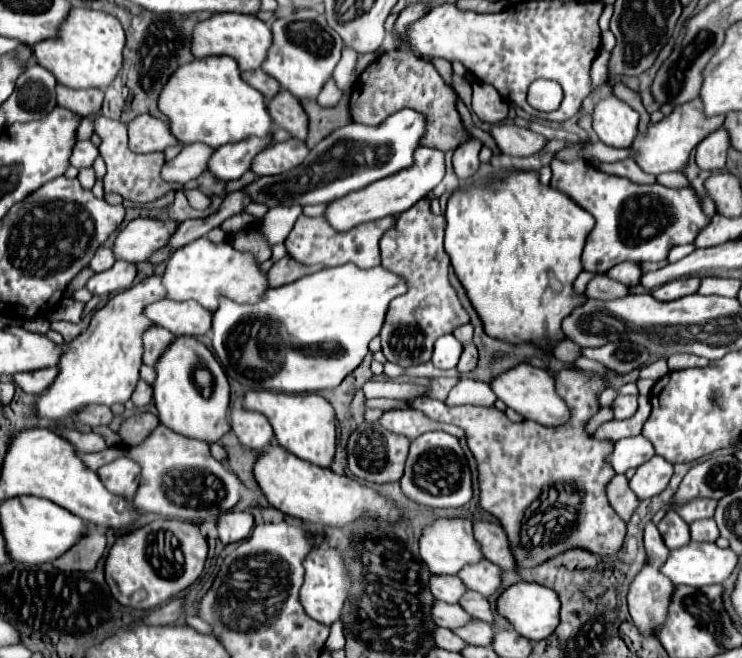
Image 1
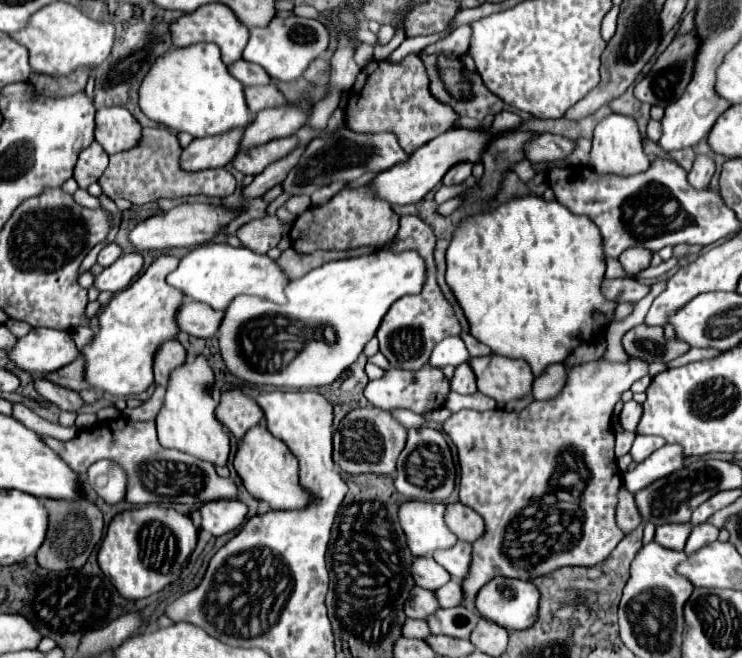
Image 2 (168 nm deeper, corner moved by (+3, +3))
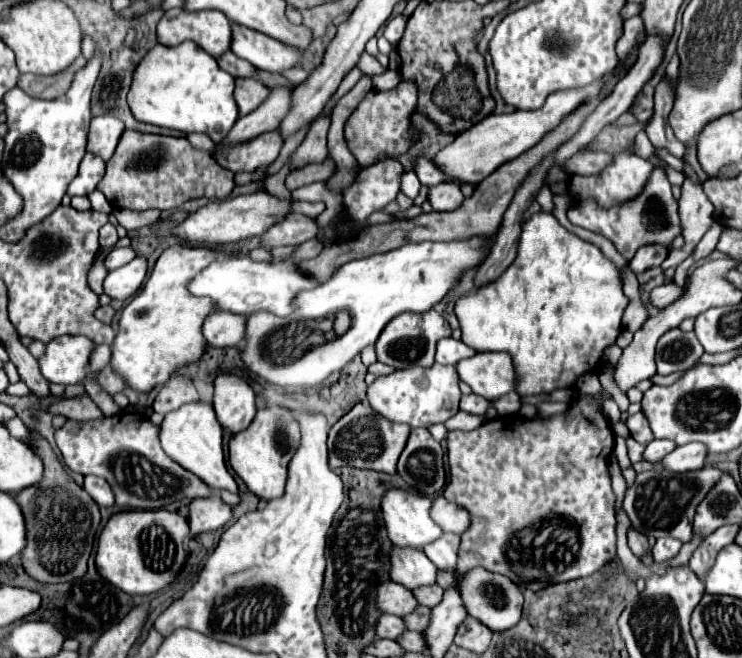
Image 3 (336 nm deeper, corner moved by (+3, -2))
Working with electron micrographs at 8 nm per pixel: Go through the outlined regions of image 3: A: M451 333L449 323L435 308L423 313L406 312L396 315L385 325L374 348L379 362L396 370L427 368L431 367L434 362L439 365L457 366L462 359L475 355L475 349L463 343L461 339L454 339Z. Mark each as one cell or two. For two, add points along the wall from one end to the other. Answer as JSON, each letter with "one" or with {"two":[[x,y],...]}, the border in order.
{"A":{"two":[[451,337],[444,337],[435,344],[434,361]]}}

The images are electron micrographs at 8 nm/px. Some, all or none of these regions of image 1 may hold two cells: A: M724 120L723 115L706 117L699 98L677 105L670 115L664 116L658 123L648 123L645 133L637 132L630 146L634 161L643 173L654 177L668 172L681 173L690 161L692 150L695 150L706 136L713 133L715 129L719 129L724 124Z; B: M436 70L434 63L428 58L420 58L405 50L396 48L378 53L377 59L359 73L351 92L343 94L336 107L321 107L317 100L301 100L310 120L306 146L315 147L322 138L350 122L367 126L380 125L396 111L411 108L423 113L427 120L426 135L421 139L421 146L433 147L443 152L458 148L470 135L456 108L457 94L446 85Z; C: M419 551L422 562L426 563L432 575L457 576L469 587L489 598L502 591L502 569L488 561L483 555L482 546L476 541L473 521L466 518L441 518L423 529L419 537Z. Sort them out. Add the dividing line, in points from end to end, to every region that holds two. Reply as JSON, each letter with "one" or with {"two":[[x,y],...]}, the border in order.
{"A":"one","B":{"two":[[350,93],[348,95],[348,107],[352,121]]},"C":{"two":[[484,559],[473,564],[467,564],[457,575]]}}

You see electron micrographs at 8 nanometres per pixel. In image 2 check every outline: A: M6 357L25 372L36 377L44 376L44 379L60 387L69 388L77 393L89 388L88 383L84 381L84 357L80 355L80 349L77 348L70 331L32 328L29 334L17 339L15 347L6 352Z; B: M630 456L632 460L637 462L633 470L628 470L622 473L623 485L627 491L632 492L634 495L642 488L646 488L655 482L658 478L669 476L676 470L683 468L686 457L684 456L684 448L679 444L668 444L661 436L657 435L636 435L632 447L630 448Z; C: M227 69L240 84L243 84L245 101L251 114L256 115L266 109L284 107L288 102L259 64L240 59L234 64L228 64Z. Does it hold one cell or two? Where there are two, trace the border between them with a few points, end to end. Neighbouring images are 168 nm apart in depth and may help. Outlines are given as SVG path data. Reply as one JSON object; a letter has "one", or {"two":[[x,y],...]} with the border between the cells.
{"A":{"two":[[80,355],[57,370],[46,372],[43,375]]},"B":{"two":[[665,442],[651,453],[637,463]]},"C":{"two":[[271,83],[257,86],[244,87]]}}

